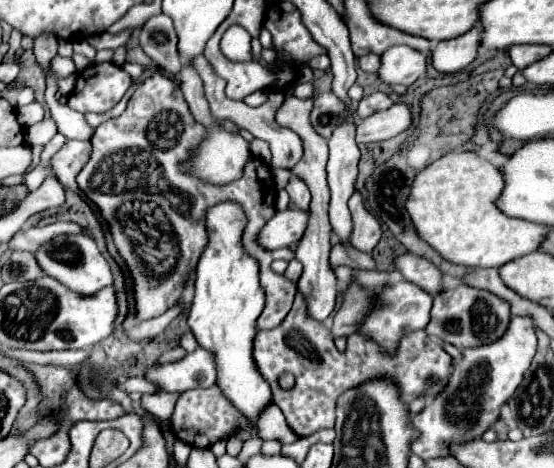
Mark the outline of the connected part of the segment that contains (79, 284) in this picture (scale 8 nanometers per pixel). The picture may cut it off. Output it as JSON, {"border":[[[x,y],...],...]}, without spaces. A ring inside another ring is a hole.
{"border":[[[87,236],[53,238],[53,242],[47,242],[45,246],[41,246],[41,250],[37,250],[35,258],[39,266],[45,270],[45,274],[57,278],[59,282],[65,282],[65,286],[69,286],[71,290],[77,290],[79,294],[91,296],[105,286],[113,286],[113,274],[111,274],[109,262],[99,252],[93,238],[87,238]]]}

